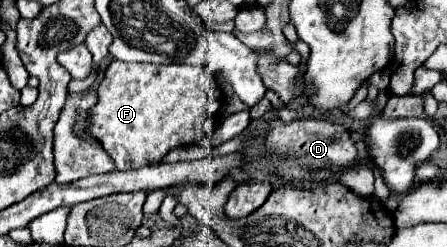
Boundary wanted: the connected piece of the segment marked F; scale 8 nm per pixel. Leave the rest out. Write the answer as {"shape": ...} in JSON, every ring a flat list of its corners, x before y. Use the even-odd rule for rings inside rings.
{"shape":[[113,60,111,66,105,70,105,76,99,84,99,100,91,108,89,118,89,134,101,142,103,148,109,152,115,166,123,172,139,170,143,166,151,166,163,160,163,156,179,146,195,144,205,134,209,118,221,106,221,90,215,80,199,66,188,64,147,64,147,62,122,62]]}

